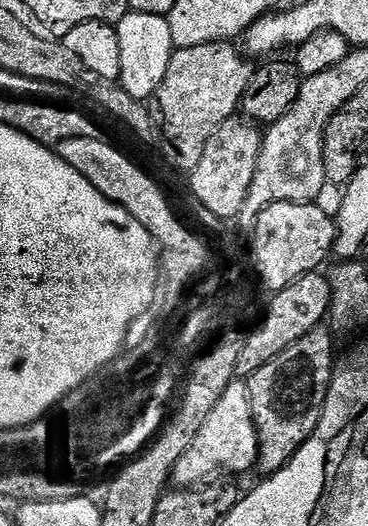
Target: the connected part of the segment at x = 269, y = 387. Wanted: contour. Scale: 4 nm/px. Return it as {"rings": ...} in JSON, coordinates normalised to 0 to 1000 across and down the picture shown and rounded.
{"rings":[[[889,618],[856,620],[832,631],[832,639],[821,639],[821,646],[788,654],[777,669],[712,692],[701,707],[668,721],[690,814],[701,821],[701,894],[709,894],[709,903],[753,901],[864,814],[864,798],[902,728],[902,648],[908,637]]]}

